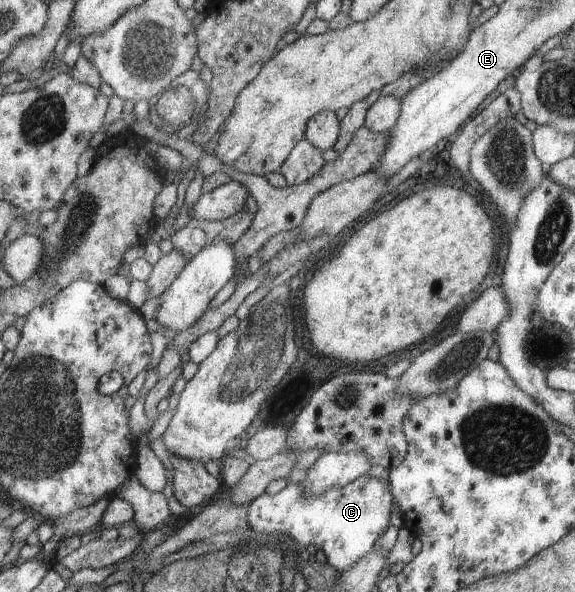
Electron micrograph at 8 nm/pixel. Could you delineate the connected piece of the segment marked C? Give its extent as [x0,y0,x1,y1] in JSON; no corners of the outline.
[248,474,393,572]

